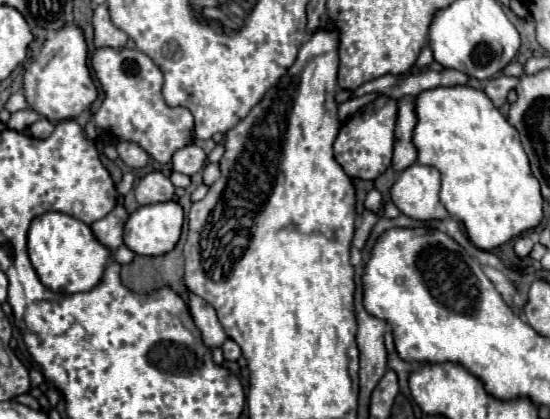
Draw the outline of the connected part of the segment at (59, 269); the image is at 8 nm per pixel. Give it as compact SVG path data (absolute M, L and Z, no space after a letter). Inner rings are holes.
M47 212L43 216L37 216L31 222L27 246L31 264L43 286L63 294L87 292L95 288L101 282L111 258L111 250L93 236L91 228L85 222L63 212Z

